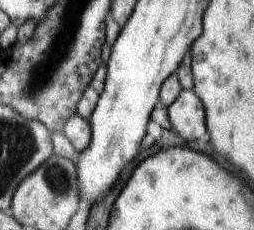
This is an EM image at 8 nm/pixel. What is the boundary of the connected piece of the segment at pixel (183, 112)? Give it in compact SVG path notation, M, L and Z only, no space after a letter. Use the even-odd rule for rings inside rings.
M183 89L168 106L172 127L183 140L199 140L205 136L205 108L194 89Z

